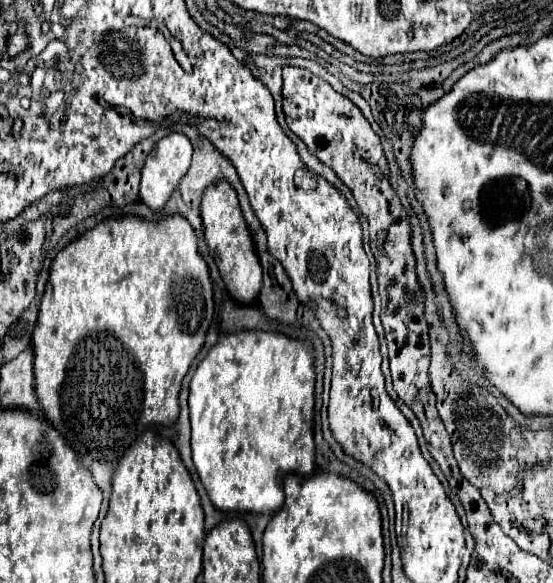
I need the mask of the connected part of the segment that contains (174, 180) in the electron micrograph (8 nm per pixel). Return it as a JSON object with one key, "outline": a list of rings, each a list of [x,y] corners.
{"outline":[[[169,133],[167,137],[163,137],[161,141],[155,143],[155,147],[151,149],[151,153],[145,159],[143,173],[141,173],[141,201],[147,207],[151,207],[153,211],[163,209],[163,205],[171,197],[173,189],[179,185],[181,177],[187,173],[189,163],[191,163],[191,155],[193,155],[191,141],[183,133]]]}

